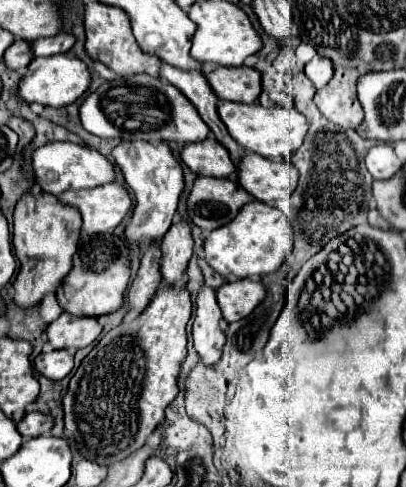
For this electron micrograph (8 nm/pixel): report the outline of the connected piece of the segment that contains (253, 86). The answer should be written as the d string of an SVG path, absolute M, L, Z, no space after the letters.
M216 67L206 75L214 93L224 101L254 103L262 91L260 73L252 67Z

